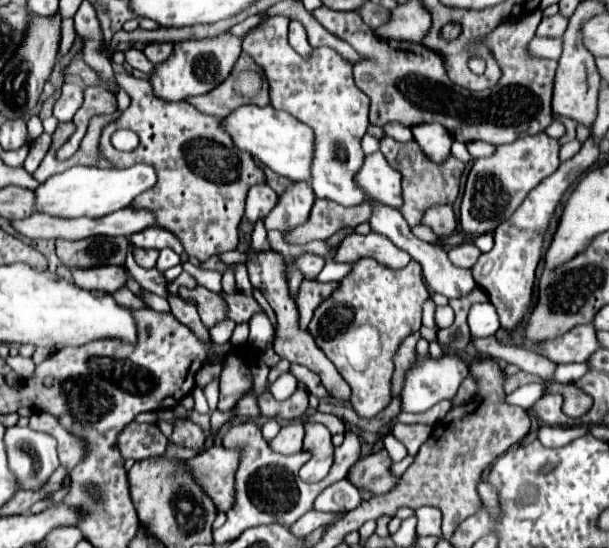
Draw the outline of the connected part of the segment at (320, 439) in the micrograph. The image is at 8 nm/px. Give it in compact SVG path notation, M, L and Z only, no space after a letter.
M310 423L304 429L306 429L304 449L312 453L312 459L306 465L302 465L300 479L306 483L316 483L322 481L332 467L332 453L334 453L334 445L330 441L332 435L320 423Z

